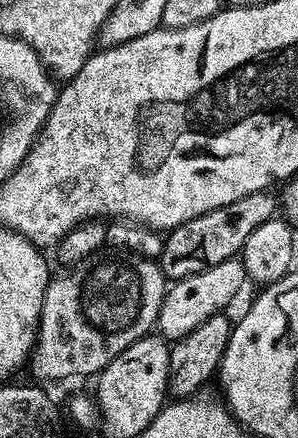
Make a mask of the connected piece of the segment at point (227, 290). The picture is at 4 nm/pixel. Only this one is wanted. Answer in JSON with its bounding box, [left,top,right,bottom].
[156,257,247,340]

